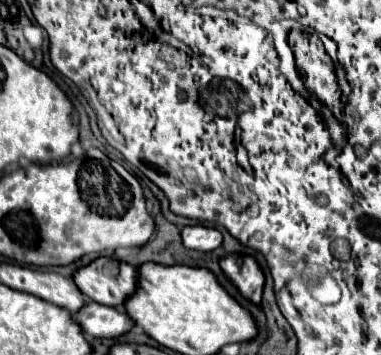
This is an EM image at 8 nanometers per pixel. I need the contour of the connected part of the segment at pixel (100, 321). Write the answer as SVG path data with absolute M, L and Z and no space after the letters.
M87 302L75 320L85 330L85 334L93 338L119 338L133 328L133 320L127 312L97 302Z

